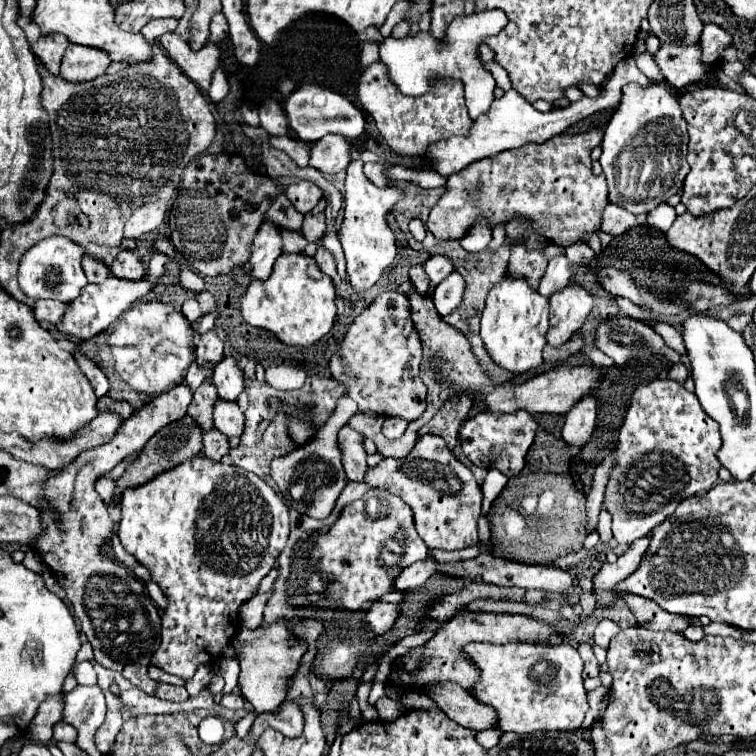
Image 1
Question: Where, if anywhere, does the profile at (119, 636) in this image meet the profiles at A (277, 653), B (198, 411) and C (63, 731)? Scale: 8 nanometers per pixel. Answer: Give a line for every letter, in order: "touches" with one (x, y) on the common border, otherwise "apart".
A: apart
B: touches (190, 402)
C: apart

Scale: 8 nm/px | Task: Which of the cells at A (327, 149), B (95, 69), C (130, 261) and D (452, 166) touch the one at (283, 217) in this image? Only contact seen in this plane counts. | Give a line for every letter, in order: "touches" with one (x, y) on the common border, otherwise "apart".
A: apart
B: apart
C: apart
D: apart

